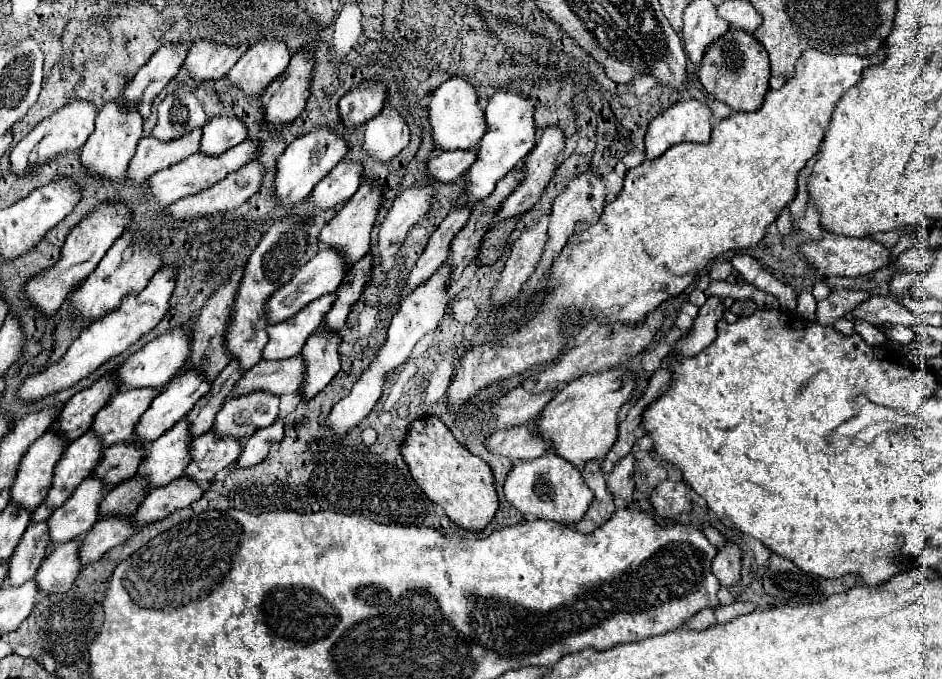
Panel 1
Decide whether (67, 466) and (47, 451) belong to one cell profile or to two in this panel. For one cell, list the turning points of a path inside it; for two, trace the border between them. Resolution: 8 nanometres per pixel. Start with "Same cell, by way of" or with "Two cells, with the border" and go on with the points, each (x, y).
Two cells, with the border (31, 512), (46, 498), (52, 486), (54, 467), (60, 460), (62, 453), (66, 450), (67, 444)

